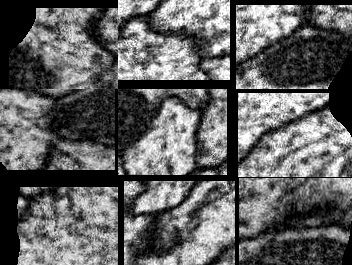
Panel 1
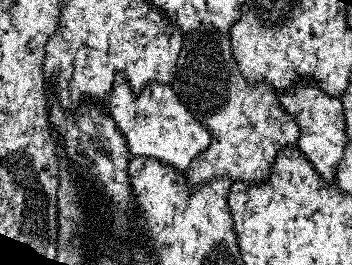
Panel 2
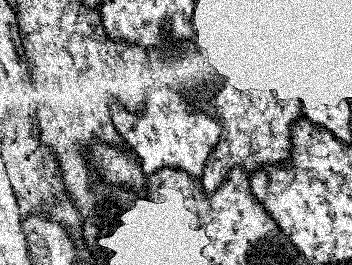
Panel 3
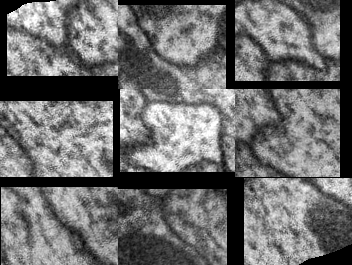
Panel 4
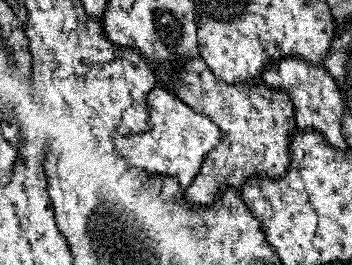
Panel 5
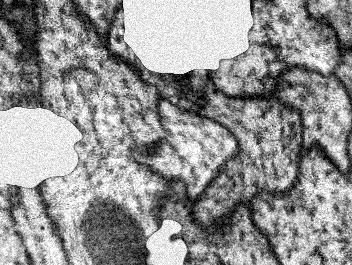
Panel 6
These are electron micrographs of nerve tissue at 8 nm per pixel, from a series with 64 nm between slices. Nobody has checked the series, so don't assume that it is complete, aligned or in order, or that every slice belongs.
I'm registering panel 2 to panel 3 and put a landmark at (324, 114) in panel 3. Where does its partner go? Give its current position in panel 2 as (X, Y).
(318, 157)

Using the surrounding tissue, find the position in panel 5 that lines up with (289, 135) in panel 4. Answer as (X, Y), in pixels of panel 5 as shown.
(283, 183)

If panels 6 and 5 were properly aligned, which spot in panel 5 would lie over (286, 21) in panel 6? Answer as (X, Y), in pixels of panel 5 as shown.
(285, 11)

